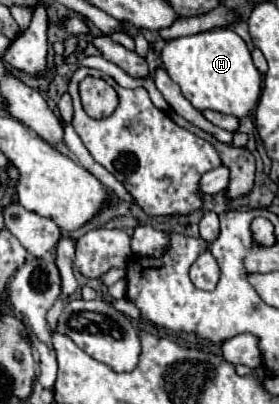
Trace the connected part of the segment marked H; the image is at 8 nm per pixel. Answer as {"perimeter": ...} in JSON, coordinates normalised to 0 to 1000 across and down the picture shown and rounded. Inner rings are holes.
{"perimeter":[[[763,72],[613,97],[577,121],[577,156],[649,215],[649,230],[713,275],[756,270],[871,295],[928,250],[943,191],[900,151],[885,106],[835,72]]]}

